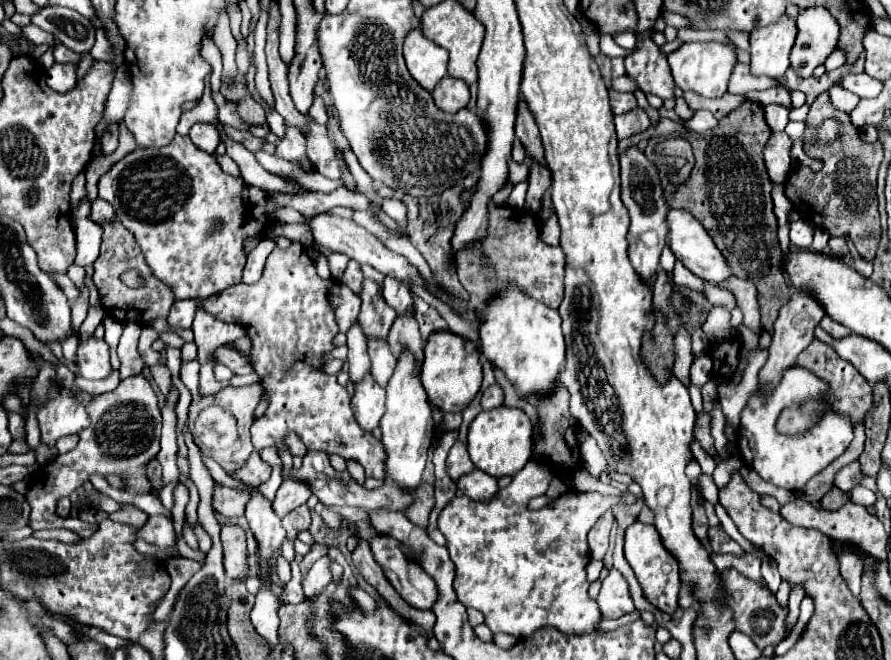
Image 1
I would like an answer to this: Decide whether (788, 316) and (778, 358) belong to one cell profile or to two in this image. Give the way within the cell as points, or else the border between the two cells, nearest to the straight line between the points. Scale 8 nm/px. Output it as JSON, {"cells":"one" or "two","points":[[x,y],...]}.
{"cells":"one","points":[[779,357]]}

